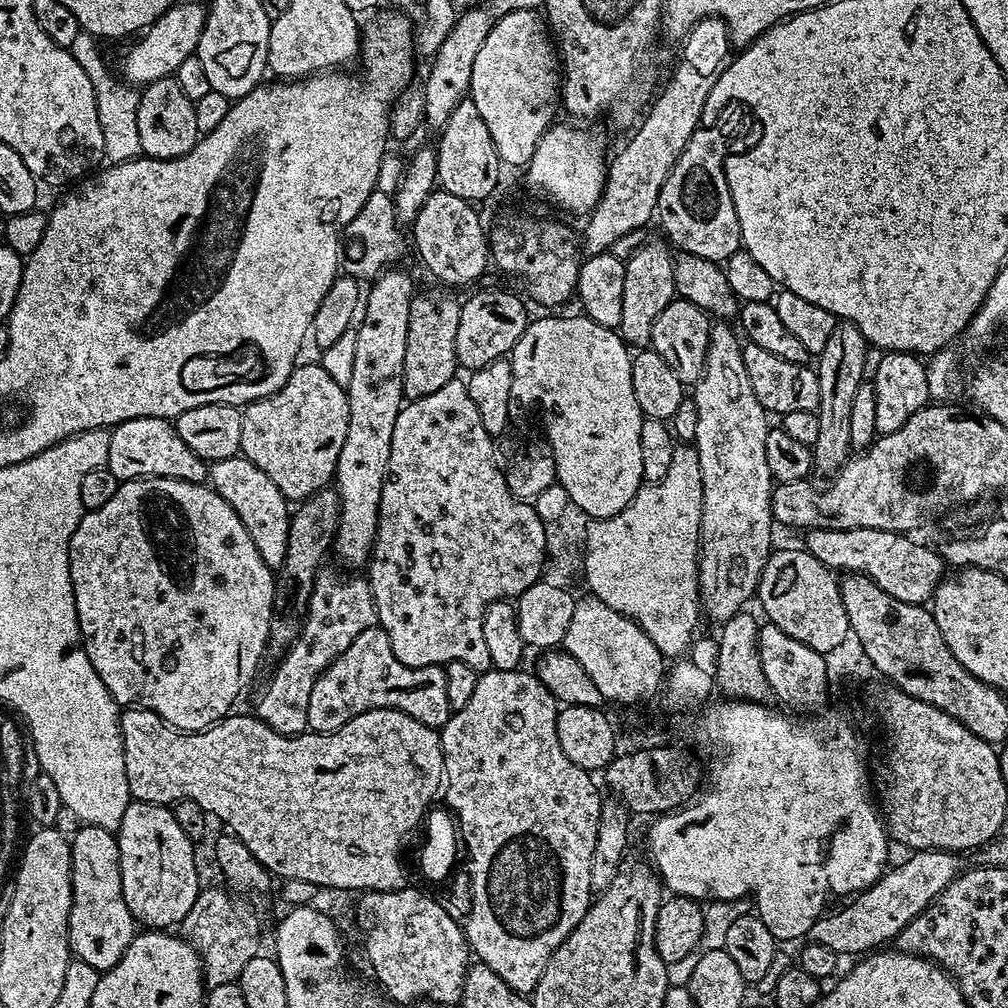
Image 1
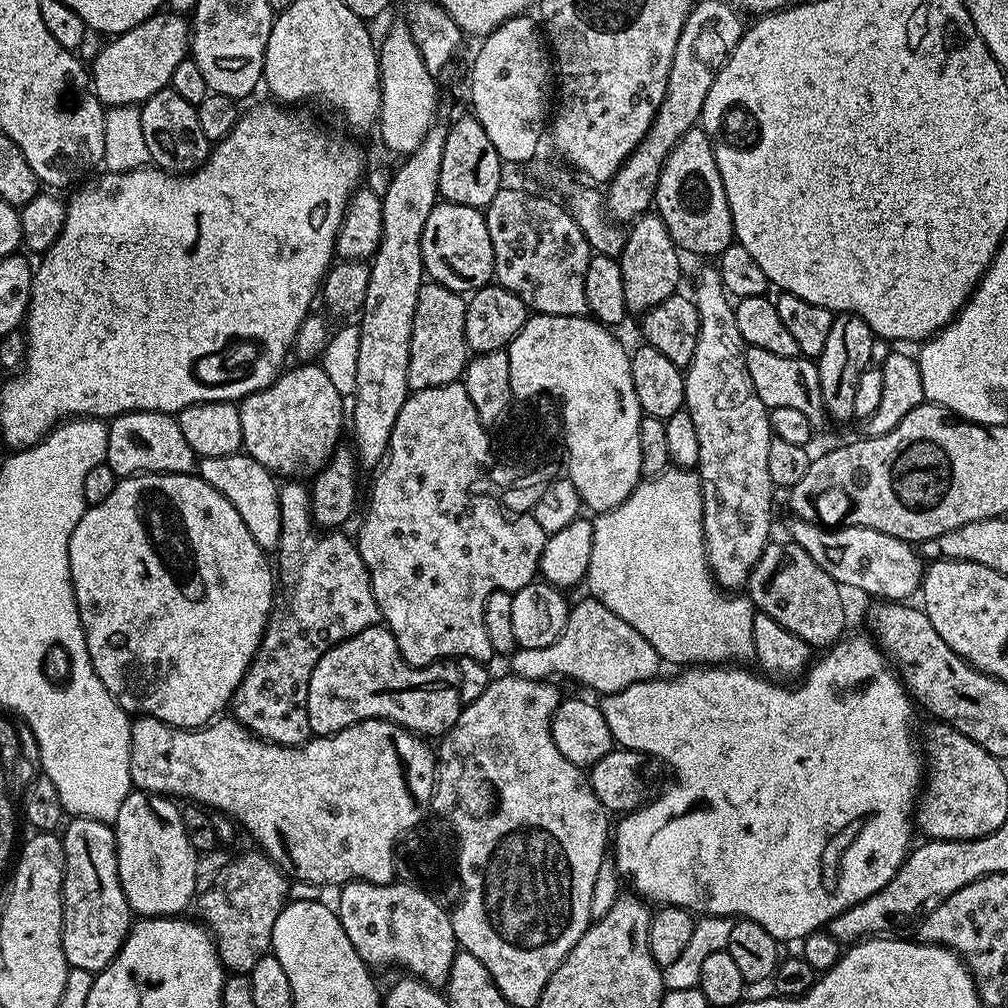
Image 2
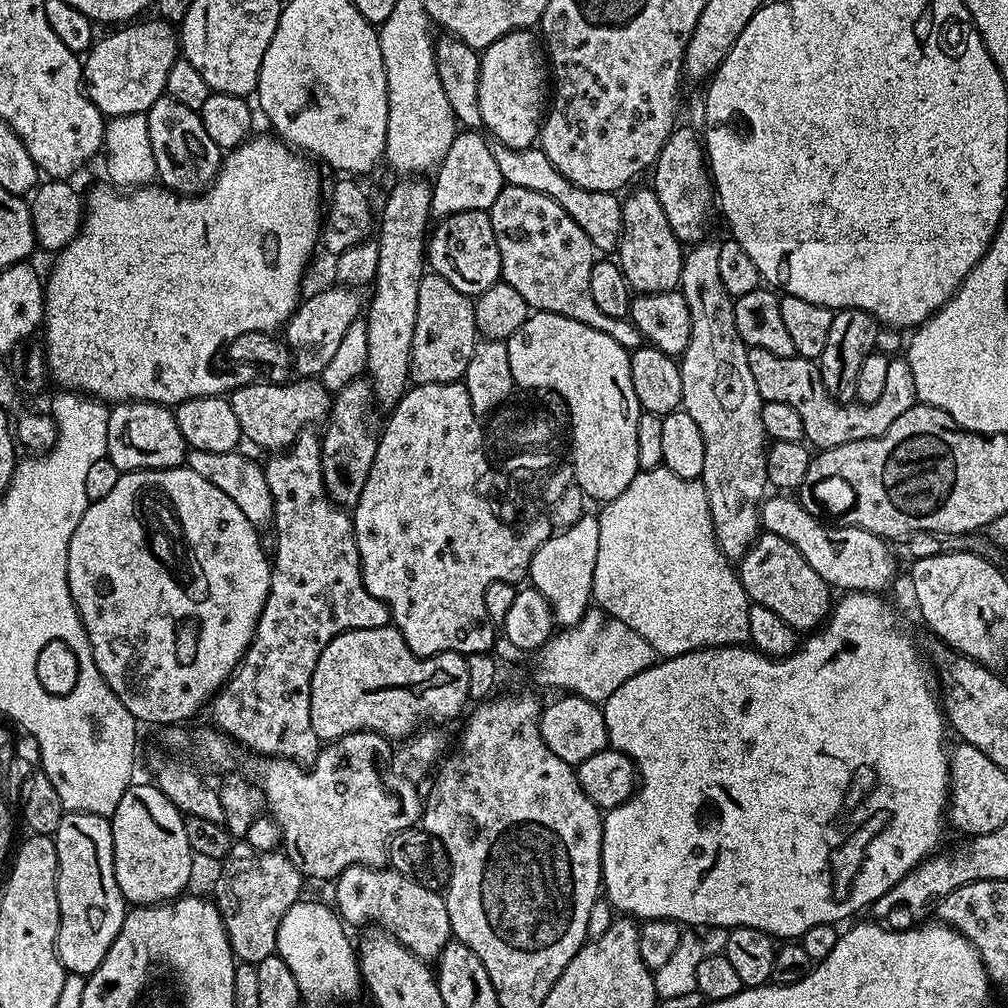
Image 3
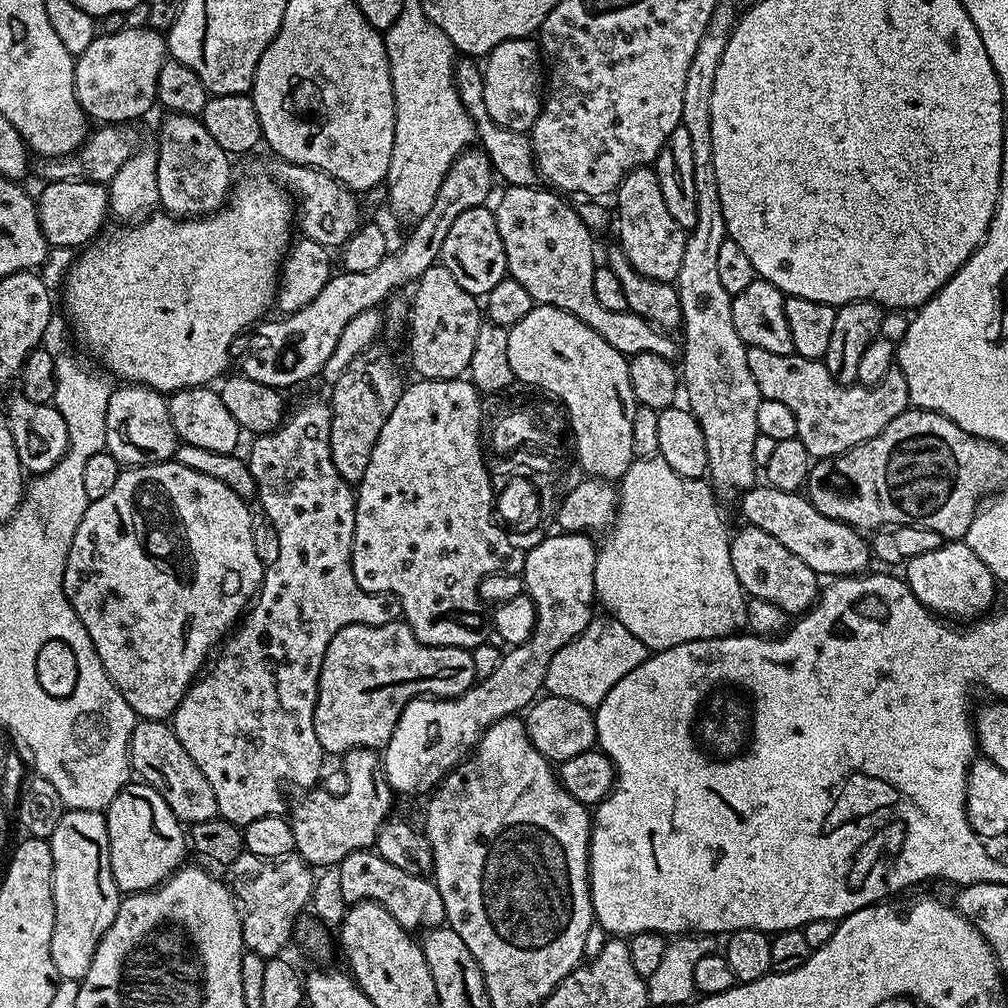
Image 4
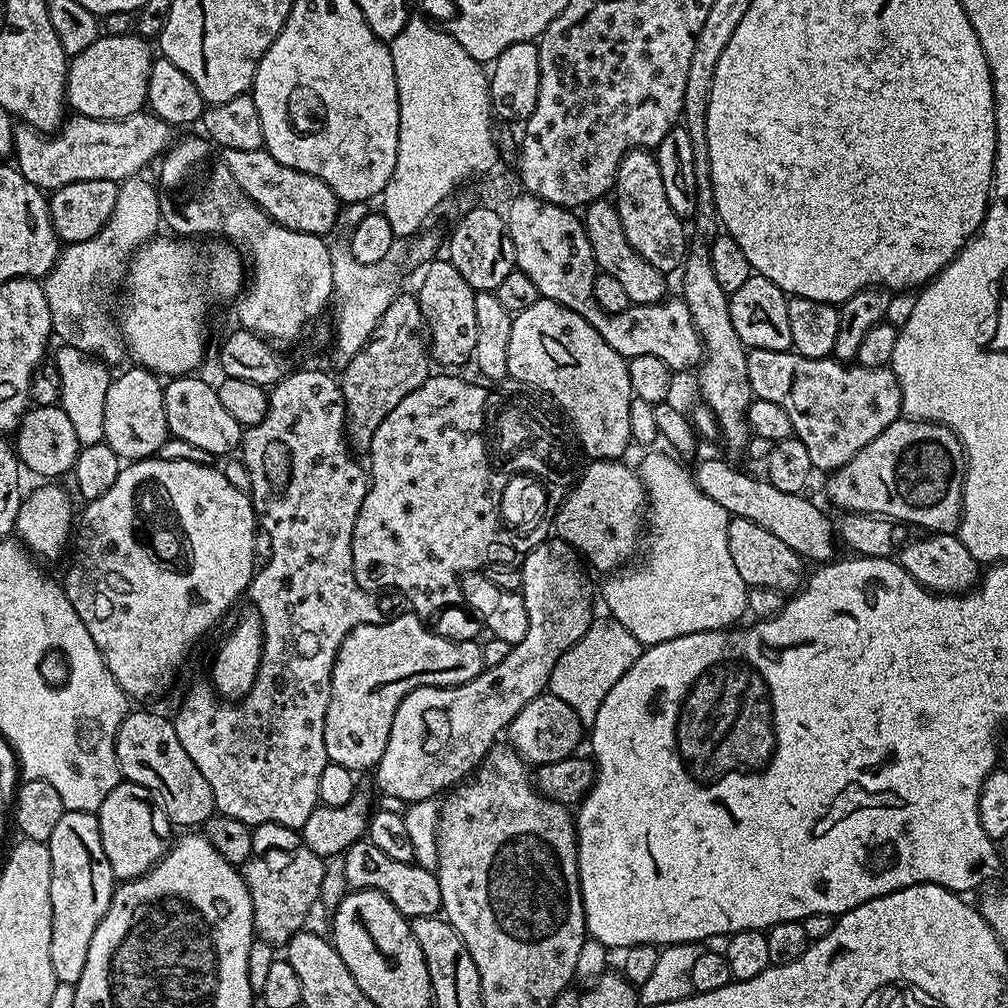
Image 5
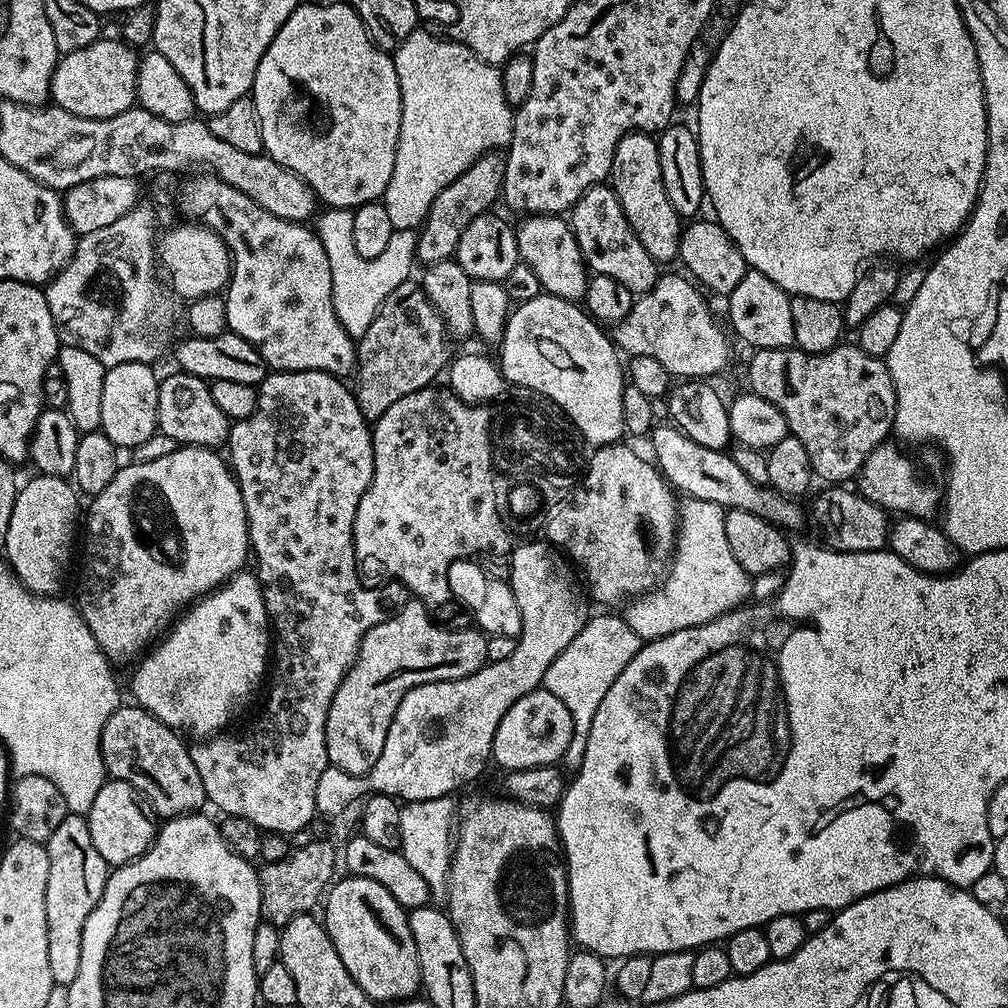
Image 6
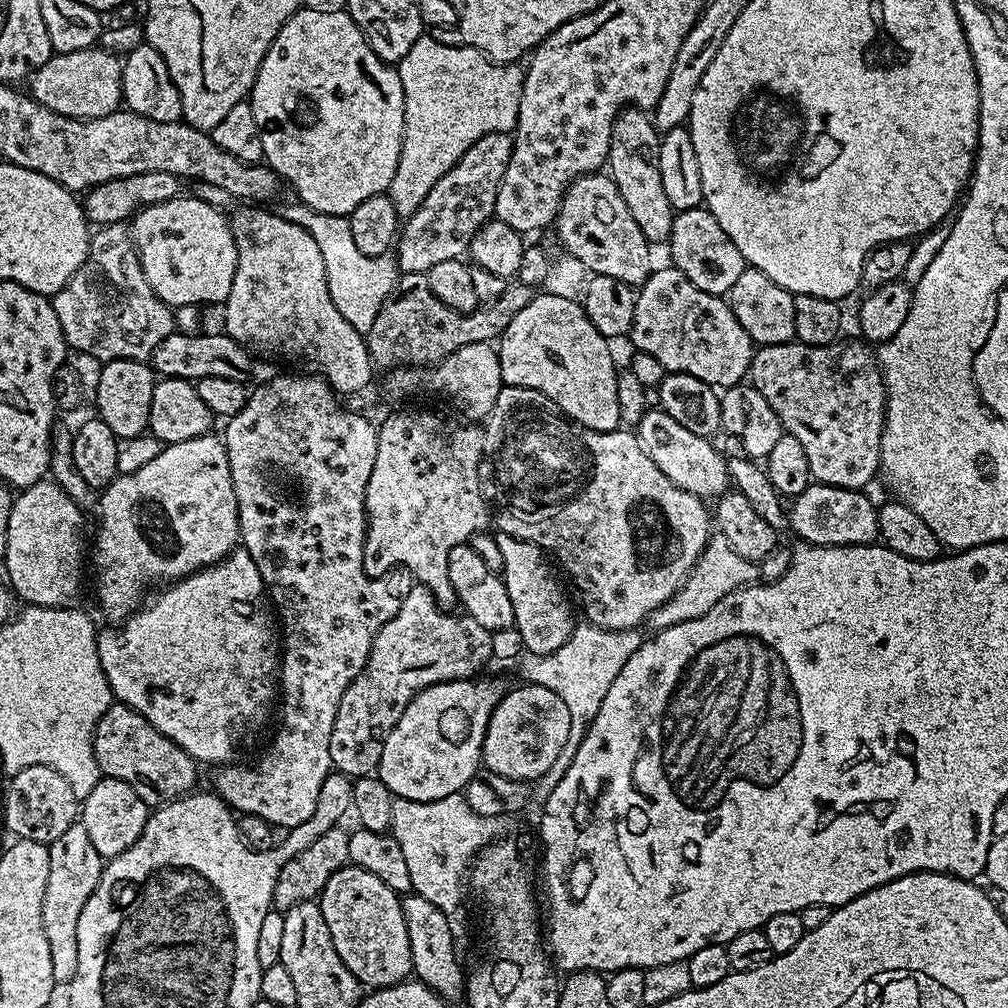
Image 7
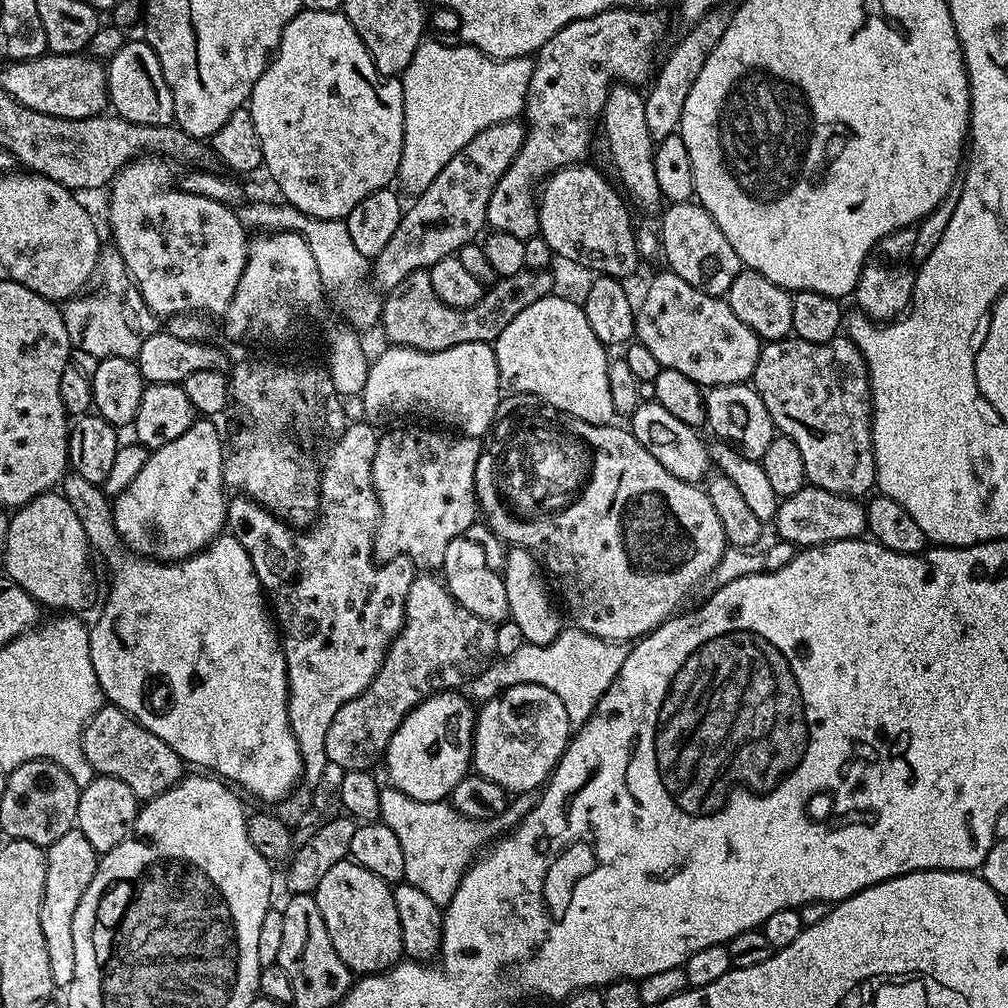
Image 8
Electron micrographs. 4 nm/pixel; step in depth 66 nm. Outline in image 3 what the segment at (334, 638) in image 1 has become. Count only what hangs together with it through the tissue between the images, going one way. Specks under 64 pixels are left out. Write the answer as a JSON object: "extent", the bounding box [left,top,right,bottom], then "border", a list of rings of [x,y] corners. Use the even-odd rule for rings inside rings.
{"extent":[210,430,390,765],"border":[[[312,430],[301,432],[296,443],[291,448],[283,449],[275,454],[269,455],[264,464],[264,473],[266,474],[266,486],[270,486],[270,498],[274,498],[274,529],[276,528],[276,556],[271,557],[272,565],[272,585],[266,598],[264,612],[256,624],[256,632],[252,635],[250,646],[244,652],[244,657],[240,659],[240,664],[228,677],[224,687],[212,697],[210,709],[212,708],[212,720],[217,729],[225,737],[237,740],[240,744],[245,744],[255,755],[260,758],[283,758],[293,760],[296,764],[310,765],[316,760],[320,753],[322,742],[314,734],[314,726],[310,726],[310,682],[314,678],[314,666],[318,666],[318,658],[322,650],[338,634],[349,632],[355,628],[387,628],[390,624],[388,615],[388,605],[374,598],[366,590],[364,579],[360,573],[360,551],[356,541],[356,531],[352,525],[352,517],[345,509],[339,508],[336,503],[328,497],[328,491],[322,478],[322,462],[320,461],[320,436],[312,433]]]}

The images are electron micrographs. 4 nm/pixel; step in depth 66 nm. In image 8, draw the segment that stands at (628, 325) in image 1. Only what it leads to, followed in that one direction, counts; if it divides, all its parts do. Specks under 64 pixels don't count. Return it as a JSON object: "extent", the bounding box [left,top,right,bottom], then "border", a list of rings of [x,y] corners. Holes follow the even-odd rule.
{"extent":[602,82,662,212],"border":[[[627,82],[613,83],[612,89],[608,91],[606,106],[602,113],[602,124],[604,120],[604,138],[608,142],[608,150],[612,154],[612,162],[616,166],[616,172],[620,178],[619,183],[631,203],[640,208],[652,212],[662,204],[660,187],[658,186],[658,174],[656,173],[656,146],[657,141],[652,139],[649,127],[646,126],[646,106],[644,105],[645,93],[635,84]]]}

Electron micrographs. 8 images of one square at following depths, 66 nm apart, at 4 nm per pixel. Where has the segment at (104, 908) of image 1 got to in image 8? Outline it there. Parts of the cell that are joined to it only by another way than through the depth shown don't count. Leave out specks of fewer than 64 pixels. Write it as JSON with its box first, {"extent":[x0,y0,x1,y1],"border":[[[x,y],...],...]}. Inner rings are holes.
{"extent":[42,830,98,989],"border":[[[73,830],[62,834],[58,842],[49,844],[46,849],[46,890],[42,894],[42,938],[46,938],[46,955],[50,957],[50,974],[57,989],[67,989],[74,978],[74,910],[86,894],[86,886],[96,873],[98,853],[90,842],[79,832]]]}

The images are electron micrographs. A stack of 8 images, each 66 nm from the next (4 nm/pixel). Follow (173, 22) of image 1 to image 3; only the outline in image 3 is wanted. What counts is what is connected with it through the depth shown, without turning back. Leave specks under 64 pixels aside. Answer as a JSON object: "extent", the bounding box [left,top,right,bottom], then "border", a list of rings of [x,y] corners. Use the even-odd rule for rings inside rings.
{"extent":[83,18,181,118],"border":[[[159,18],[151,19],[141,19],[109,31],[112,33],[101,40],[99,37],[83,57],[84,93],[106,118],[139,112],[147,114],[150,106],[165,95],[170,66],[174,66],[181,55],[180,41],[173,25]]]}

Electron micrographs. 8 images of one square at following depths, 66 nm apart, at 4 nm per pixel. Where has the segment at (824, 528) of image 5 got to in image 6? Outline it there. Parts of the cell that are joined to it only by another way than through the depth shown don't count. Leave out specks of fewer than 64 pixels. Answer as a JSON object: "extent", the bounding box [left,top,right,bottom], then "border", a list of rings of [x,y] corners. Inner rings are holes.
{"extent":[650,422,804,530],"border":[[[668,422],[653,427],[650,433],[651,440],[652,452],[656,455],[654,463],[677,493],[685,492],[683,494],[685,497],[702,502],[714,502],[726,510],[730,508],[750,510],[750,514],[758,514],[763,520],[775,524],[781,530],[803,526],[804,512],[796,505],[799,503],[795,499],[773,492],[767,486],[759,488],[744,473],[743,466],[734,457],[727,456],[729,454],[727,451],[700,446]]]}

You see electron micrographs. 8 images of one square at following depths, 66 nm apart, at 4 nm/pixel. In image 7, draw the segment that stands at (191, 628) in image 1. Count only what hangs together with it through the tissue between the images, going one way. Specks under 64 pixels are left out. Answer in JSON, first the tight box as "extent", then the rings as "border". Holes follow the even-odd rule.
{"extent":[92,434,240,622],"border":[[[209,434],[190,438],[186,442],[164,444],[154,462],[146,462],[142,470],[117,475],[99,493],[99,512],[100,533],[96,536],[96,553],[92,556],[96,563],[96,596],[100,599],[100,608],[106,619],[123,622],[140,607],[144,588],[159,580],[181,580],[191,572],[217,564],[237,547],[240,538],[238,502],[234,498],[228,449],[223,439]]]}

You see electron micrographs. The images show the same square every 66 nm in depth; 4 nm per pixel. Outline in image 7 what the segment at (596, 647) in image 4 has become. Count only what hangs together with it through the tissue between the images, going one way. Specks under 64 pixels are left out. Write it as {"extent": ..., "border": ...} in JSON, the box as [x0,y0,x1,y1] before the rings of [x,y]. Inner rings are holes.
{"extent":[523,622,642,820],"border":[[[581,622],[573,627],[570,638],[566,638],[566,642],[558,646],[558,650],[545,656],[532,656],[525,662],[523,679],[530,684],[546,686],[546,690],[554,690],[554,694],[562,698],[566,710],[570,710],[568,747],[561,750],[558,758],[554,758],[554,766],[550,766],[546,774],[542,774],[539,779],[531,783],[531,794],[524,814],[532,820],[540,818],[550,794],[554,792],[558,782],[566,778],[566,770],[570,770],[570,762],[574,762],[575,748],[580,745],[590,722],[598,714],[598,706],[602,706],[602,698],[606,698],[606,690],[610,690],[614,678],[618,678],[622,666],[630,662],[630,654],[634,654],[634,650],[640,648],[642,643],[640,634],[634,628],[606,630],[599,628],[597,624]]]}

